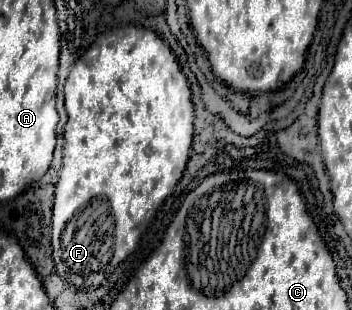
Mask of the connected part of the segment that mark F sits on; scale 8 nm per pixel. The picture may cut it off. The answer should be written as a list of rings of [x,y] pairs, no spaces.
[[[135,26],[125,28],[111,28],[109,32],[103,32],[95,44],[71,66],[71,72],[65,82],[65,110],[69,114],[69,120],[65,124],[65,150],[63,150],[63,168],[59,174],[57,190],[55,190],[55,204],[53,204],[53,226],[51,226],[51,246],[53,246],[53,262],[55,272],[65,278],[69,284],[73,284],[79,290],[89,290],[101,286],[113,270],[137,248],[143,232],[155,218],[159,206],[165,202],[167,196],[173,194],[173,188],[181,180],[185,172],[185,164],[189,160],[189,150],[194,135],[194,107],[191,104],[191,92],[187,86],[187,80],[177,64],[175,54],[169,50],[169,46],[151,30],[137,30]]]

